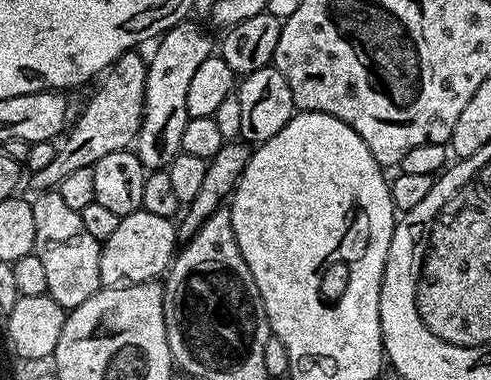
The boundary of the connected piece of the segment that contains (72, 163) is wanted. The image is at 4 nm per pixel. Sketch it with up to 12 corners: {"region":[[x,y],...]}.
{"region":[[131,51],[29,174],[57,190],[70,172],[130,149],[142,125],[148,64]]}

